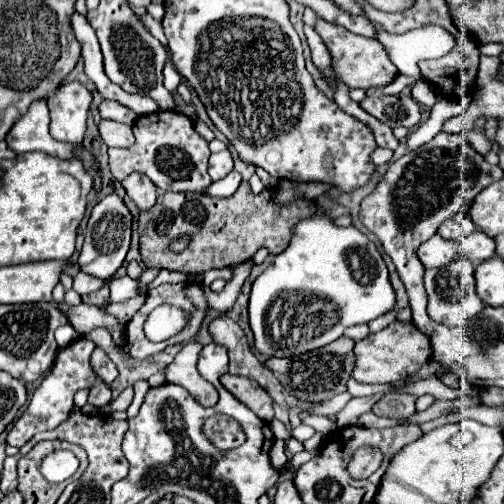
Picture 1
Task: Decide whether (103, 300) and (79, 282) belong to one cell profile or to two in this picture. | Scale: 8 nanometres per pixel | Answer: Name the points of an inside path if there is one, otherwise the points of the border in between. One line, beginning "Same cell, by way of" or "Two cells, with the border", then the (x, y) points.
Two cells, with the border (82, 297), (85, 294), (92, 294), (93, 292), (100, 290), (101, 288), (103, 288), (103, 286), (105, 286), (107, 282)

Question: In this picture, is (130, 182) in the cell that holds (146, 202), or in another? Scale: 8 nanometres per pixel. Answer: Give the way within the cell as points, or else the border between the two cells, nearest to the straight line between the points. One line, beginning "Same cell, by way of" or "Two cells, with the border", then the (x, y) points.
Same cell, by way of (137, 194)

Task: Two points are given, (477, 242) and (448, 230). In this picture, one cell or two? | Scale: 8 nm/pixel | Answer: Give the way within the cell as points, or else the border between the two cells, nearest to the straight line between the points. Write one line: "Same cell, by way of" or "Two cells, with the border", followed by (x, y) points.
Two cells, with the border (457, 245), (458, 241), (461, 241), (463, 240), (463, 238), (466, 238), (467, 236), (469, 236), (469, 234), (475, 232), (476, 229)

